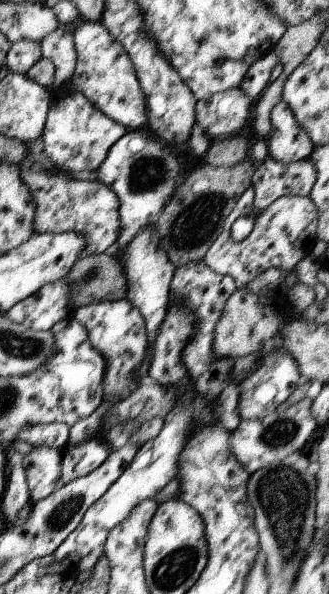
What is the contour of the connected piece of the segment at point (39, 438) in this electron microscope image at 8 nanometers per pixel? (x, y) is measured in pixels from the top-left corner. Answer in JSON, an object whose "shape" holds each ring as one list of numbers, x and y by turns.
{"shape":[[61,422,38,424,26,428,18,435,18,440,26,441,35,446,47,446,64,451,68,447,70,427]]}

